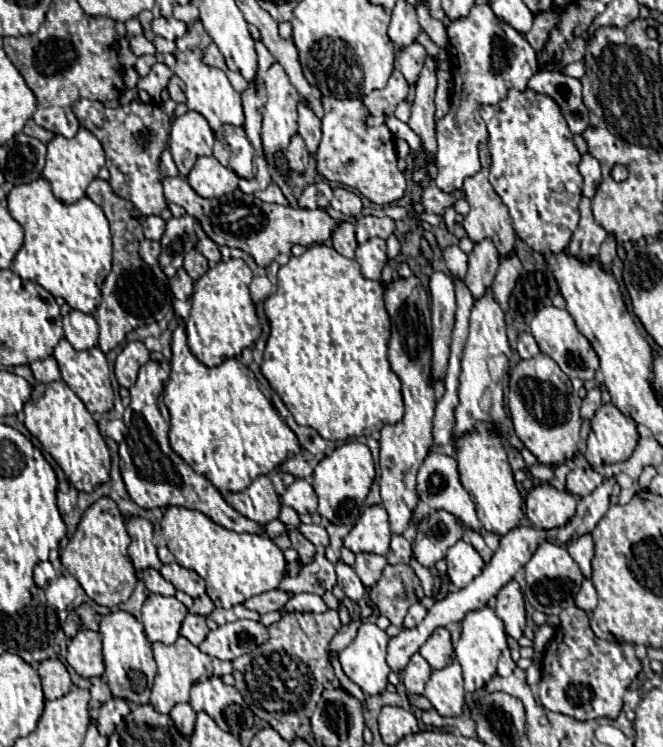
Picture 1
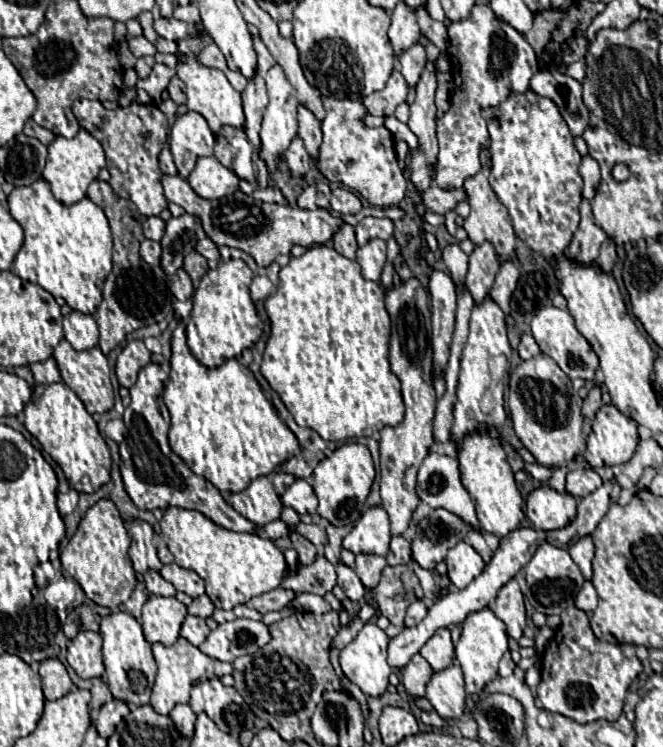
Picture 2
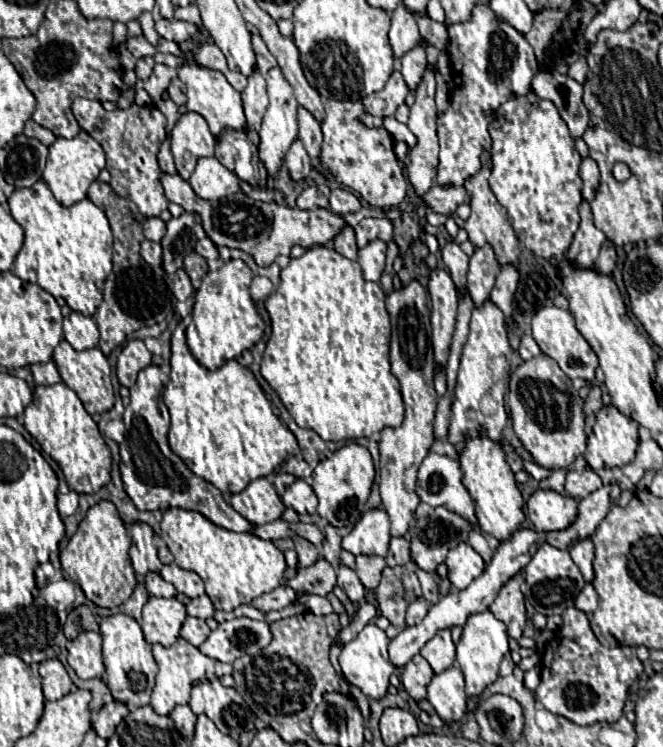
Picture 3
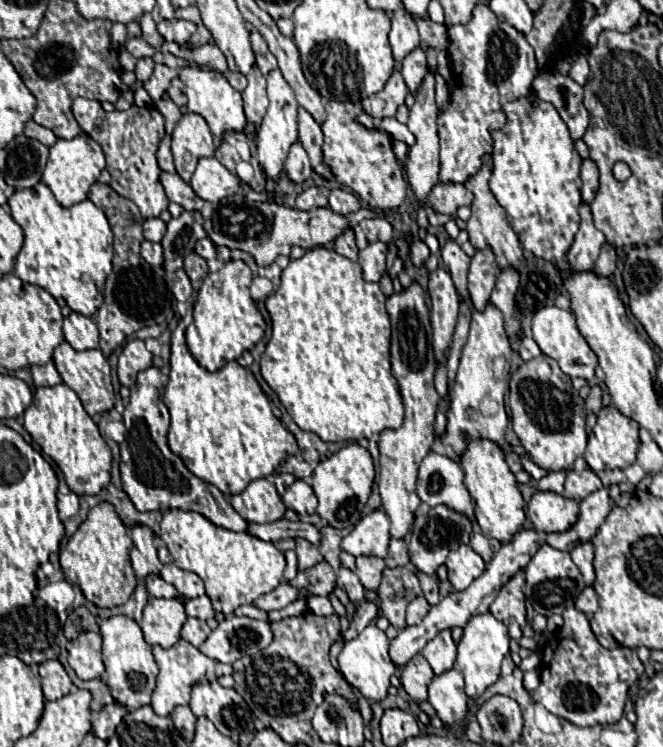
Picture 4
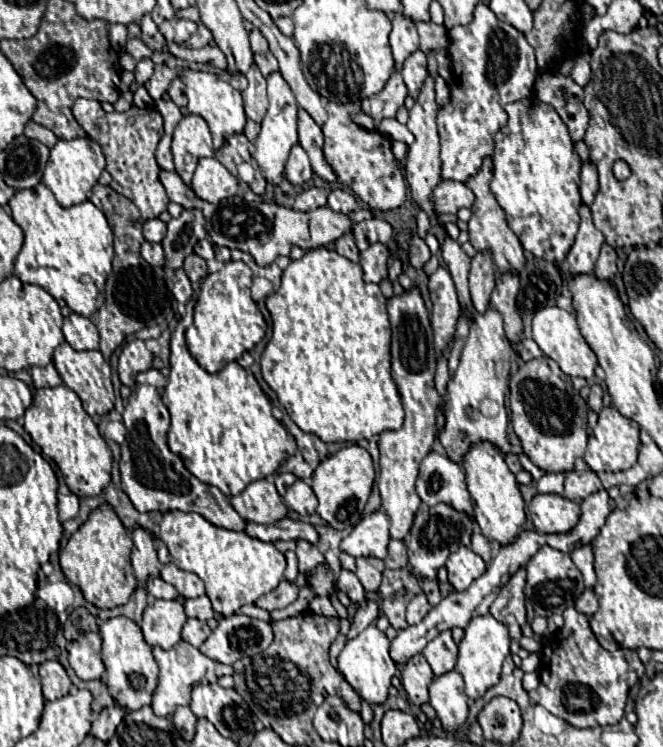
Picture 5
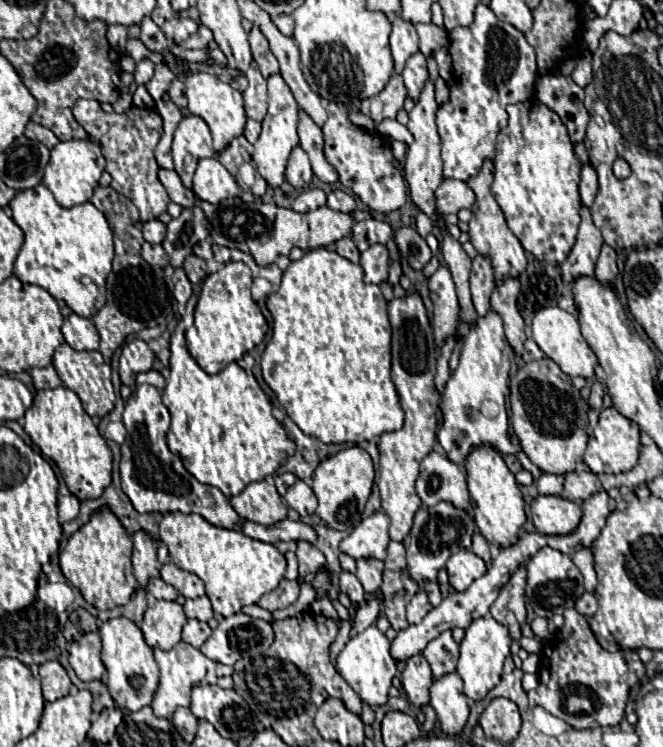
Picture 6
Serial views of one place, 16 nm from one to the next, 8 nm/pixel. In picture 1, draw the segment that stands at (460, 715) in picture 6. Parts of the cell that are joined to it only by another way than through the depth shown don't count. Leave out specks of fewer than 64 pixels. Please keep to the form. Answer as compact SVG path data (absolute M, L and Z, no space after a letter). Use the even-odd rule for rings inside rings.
M456 658L440 670L432 670L424 696L442 716L460 716L464 708L464 680Z

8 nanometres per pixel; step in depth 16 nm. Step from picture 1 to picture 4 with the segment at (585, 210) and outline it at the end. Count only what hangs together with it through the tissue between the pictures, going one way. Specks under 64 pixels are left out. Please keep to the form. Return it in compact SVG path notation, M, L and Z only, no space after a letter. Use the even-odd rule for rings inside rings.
M586 202L580 204L580 228L574 236L570 250L566 252L566 266L572 270L592 270L596 256L600 254L600 246L604 244L604 234L594 226L592 212Z

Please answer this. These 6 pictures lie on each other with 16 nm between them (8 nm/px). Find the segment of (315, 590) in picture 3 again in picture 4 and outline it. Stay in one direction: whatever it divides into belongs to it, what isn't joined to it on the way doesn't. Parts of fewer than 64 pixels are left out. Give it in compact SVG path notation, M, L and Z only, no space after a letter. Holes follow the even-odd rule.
M322 560L308 570L298 570L298 576L288 580L288 584L296 590L310 590L312 594L328 596L336 586L336 572L326 560Z

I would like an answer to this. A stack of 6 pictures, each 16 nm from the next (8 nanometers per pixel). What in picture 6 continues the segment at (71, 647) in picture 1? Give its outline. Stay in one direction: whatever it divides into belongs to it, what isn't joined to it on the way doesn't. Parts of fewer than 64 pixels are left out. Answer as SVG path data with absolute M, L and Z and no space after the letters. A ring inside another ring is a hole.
M86 632L78 640L70 642L70 666L84 682L100 680L104 676L104 664L100 660L100 634Z

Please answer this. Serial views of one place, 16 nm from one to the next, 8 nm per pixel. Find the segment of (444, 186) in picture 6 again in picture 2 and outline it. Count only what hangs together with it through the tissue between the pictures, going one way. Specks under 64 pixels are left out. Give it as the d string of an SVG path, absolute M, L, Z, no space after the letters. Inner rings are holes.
M432 182L428 190L422 192L422 204L428 212L436 212L436 214L446 214L446 210L456 208L456 204L460 200L466 200L464 196L464 188L454 188L444 192L442 188L436 188L436 184Z

